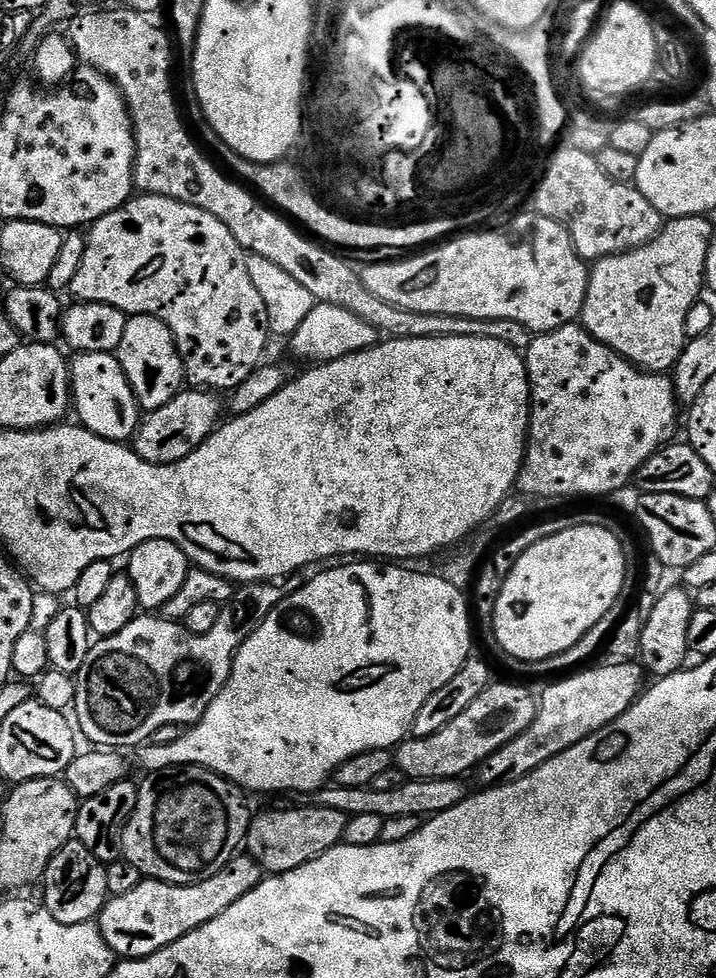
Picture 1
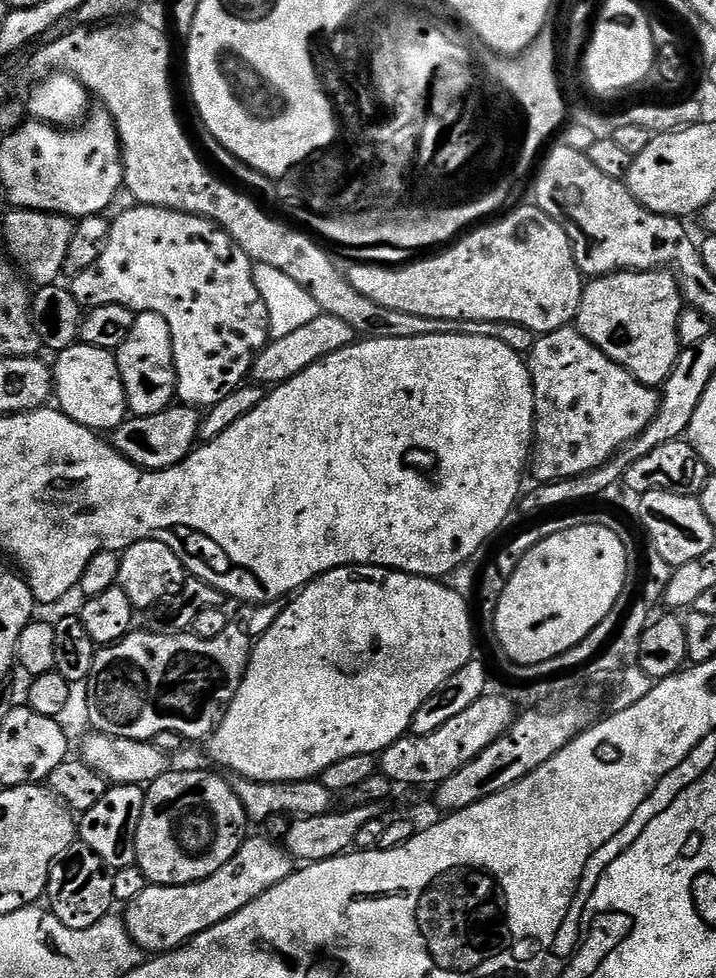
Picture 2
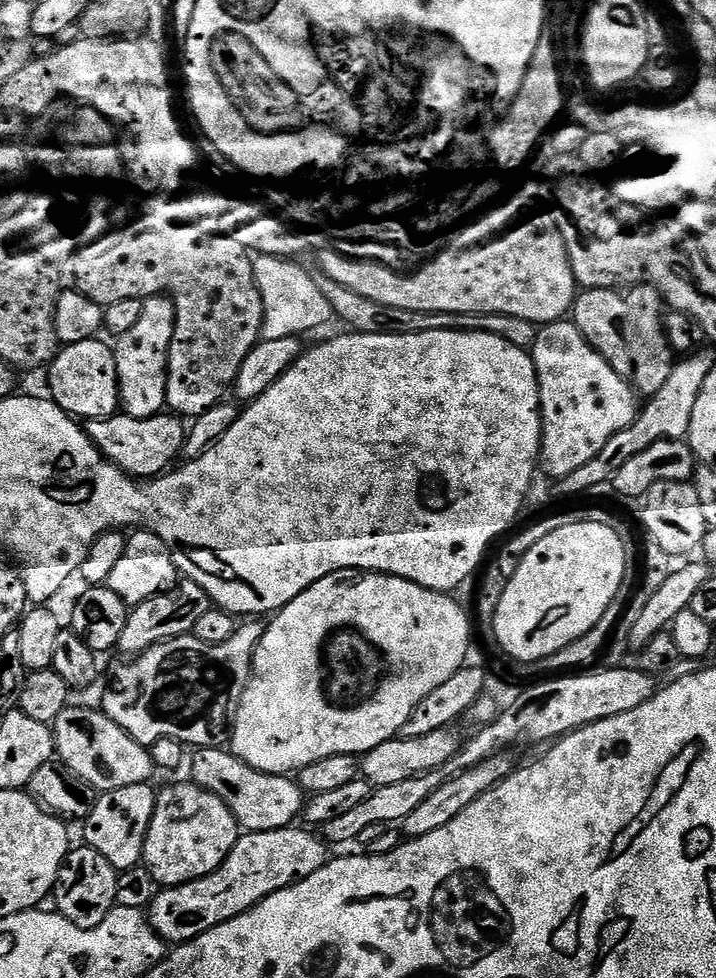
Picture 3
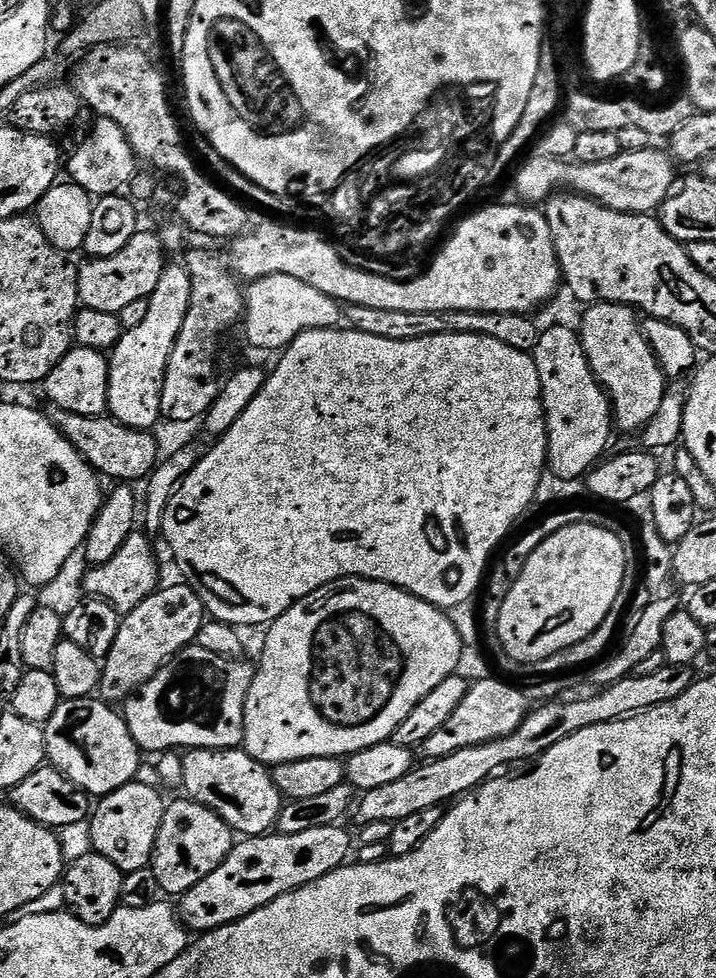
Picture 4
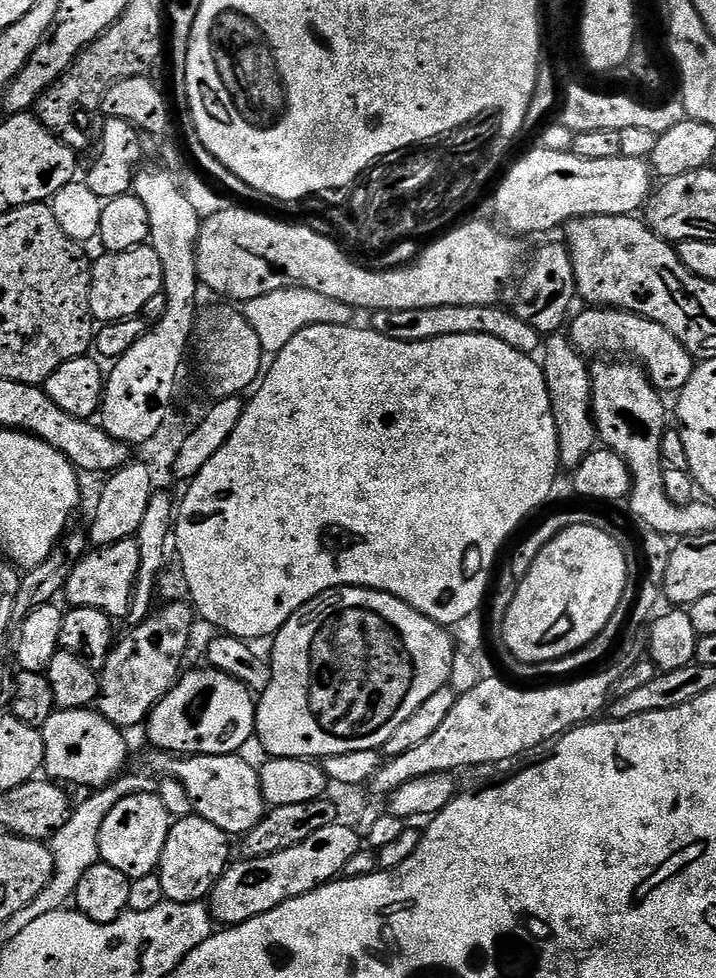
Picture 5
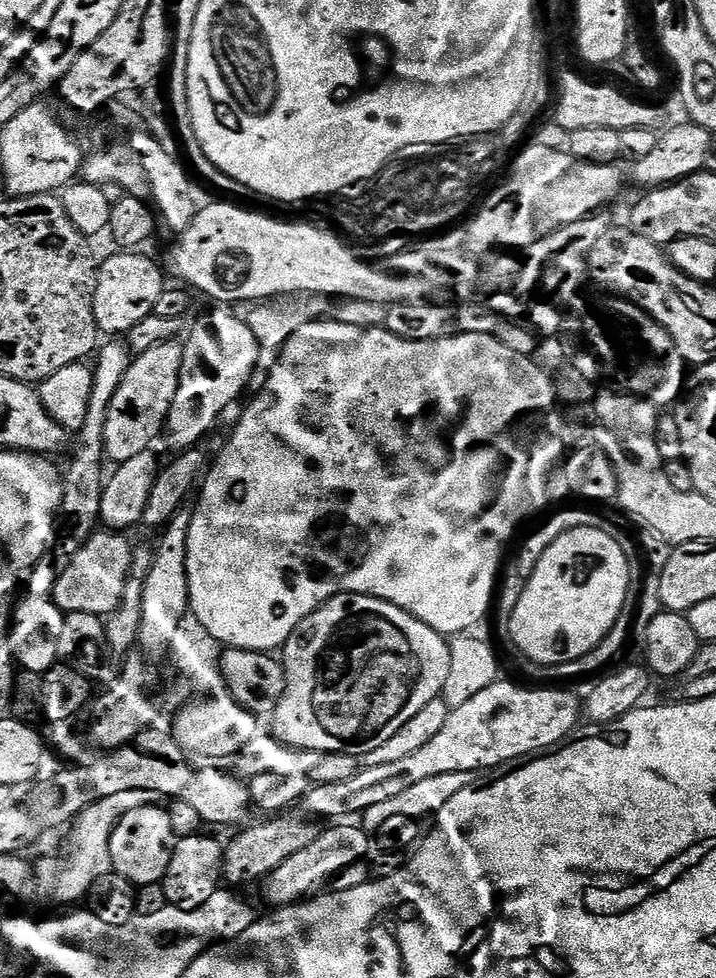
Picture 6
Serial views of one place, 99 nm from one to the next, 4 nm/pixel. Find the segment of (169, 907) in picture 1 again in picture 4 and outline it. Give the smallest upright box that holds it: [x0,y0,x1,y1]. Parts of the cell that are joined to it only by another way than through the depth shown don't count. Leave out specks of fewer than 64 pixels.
[178,826,354,934]

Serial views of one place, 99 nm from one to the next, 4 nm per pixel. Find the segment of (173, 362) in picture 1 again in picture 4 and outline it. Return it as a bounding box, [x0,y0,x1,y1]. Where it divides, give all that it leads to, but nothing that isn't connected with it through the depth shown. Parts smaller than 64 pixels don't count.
[108,263,192,430]

